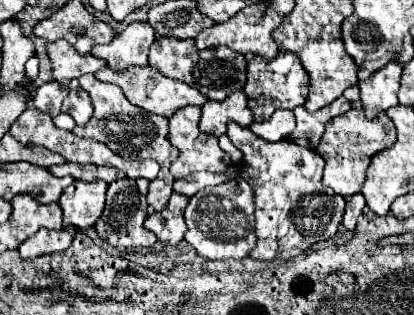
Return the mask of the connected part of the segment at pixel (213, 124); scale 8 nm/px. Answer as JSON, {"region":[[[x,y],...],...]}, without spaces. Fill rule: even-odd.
{"region":[[[233,91],[223,101],[207,101],[201,107],[201,123],[199,129],[211,135],[223,135],[227,131],[227,123],[235,121],[237,125],[251,125],[253,113],[247,107],[247,97],[243,91]]]}

